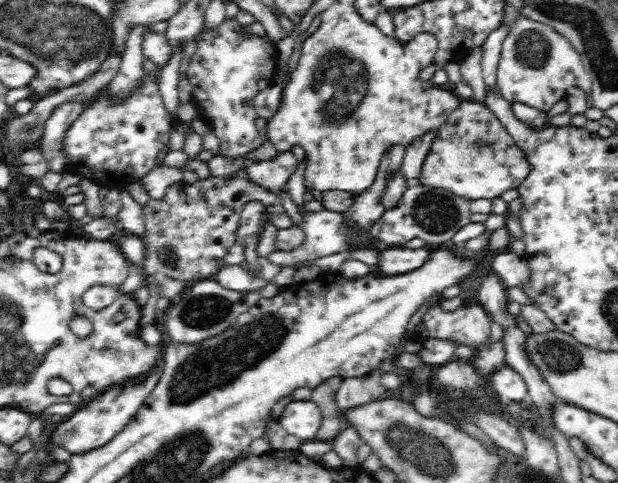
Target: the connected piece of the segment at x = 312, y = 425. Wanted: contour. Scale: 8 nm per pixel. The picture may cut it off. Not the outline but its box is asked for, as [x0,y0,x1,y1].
[278,401,322,440]

